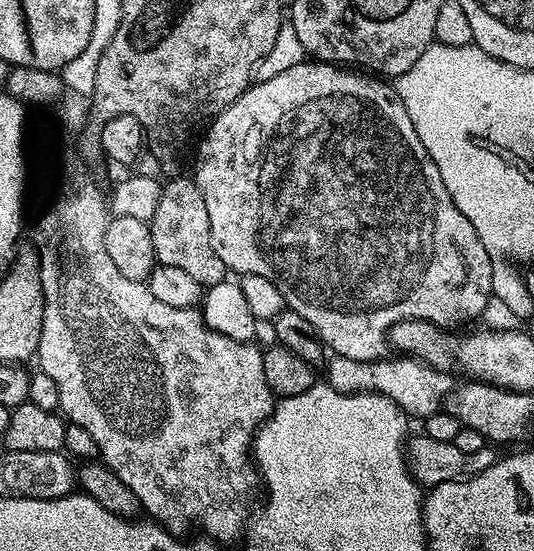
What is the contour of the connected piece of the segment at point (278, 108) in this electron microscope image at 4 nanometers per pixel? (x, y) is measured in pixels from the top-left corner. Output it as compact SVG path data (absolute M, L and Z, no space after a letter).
M305 59L300 65L275 75L275 79L250 84L244 95L212 118L205 138L196 146L201 153L201 161L217 161L217 157L225 161L225 157L233 157L233 145L229 145L229 141L233 141L233 133L245 133L245 129L261 129L261 157L265 157L265 161L253 161L253 165L261 165L261 185L265 185L265 193L261 193L261 197L269 197L269 209L261 209L261 225L265 225L265 229L261 229L261 237L265 237L269 261L273 261L273 269L277 269L277 277L281 277L281 281L274 285L281 285L282 302L303 315L303 319L307 319L311 327L315 327L326 350L333 349L329 351L336 356L356 361L382 360L386 356L389 329L400 321L429 321L430 324L449 331L454 327L461 327L457 325L472 317L480 318L494 292L494 258L484 249L475 227L449 199L439 171L433 166L433 160L425 156L425 148L419 143L413 126L409 124L401 101L391 92L390 86L388 89L384 84L388 85L384 80L361 71L350 71L333 63Z

